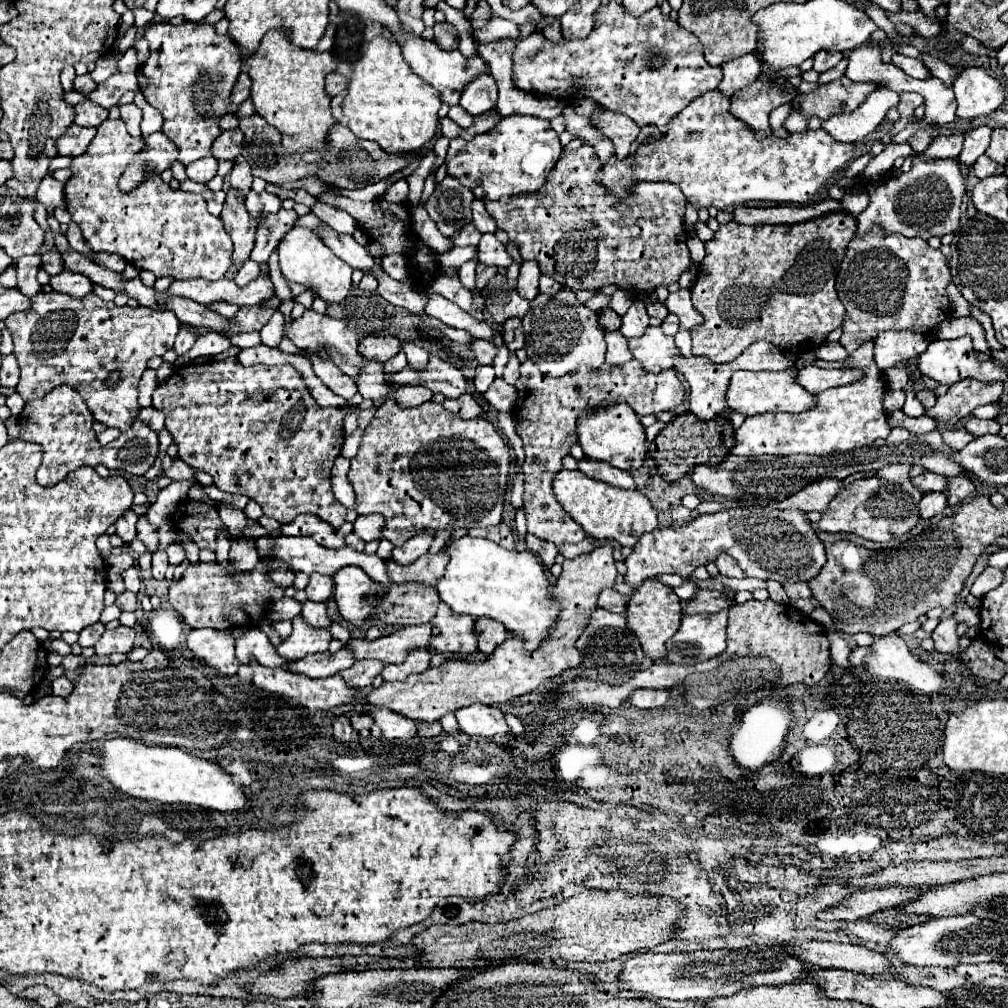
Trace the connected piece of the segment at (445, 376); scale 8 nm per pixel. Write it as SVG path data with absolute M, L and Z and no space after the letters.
M433 354L423 370L405 366L401 372L397 372L397 380L393 380L393 384L395 382L397 386L425 386L433 394L441 394L445 398L455 398L467 392L467 382L459 368Z

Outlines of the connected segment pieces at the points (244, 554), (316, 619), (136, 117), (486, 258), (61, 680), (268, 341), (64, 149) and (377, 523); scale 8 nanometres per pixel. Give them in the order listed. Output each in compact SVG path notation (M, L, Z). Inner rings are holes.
M235 538L233 544L231 544L229 560L231 560L231 564L239 572L251 572L255 568L255 564L259 562L259 554L257 554L257 548L255 548L255 540Z
M307 600L307 602L303 602L301 616L313 628L329 628L329 624L331 624L331 620L327 618L327 604Z
M127 104L127 106L119 106L119 110L121 110L121 120L127 126L127 132L131 136L141 136L141 128L139 128L141 118L143 118L141 108L135 104Z
M483 234L477 250L479 250L479 260L487 266L509 268L513 262L513 258L507 254L505 246L495 238L495 234Z
M59 676L57 680L51 682L51 688L53 688L53 694L57 696L69 696L73 692L73 682L67 676Z
M277 310L275 316L269 320L267 326L263 326L263 330L259 334L261 334L261 340L265 346L279 348L279 342L283 340L283 314Z
M73 124L71 132L67 132L63 140L59 140L59 156L69 156L69 158L81 156L95 138L95 132L97 132L95 128L83 128Z
M369 514L369 516L359 516L355 520L355 534L365 540L365 542L371 542L371 540L381 540L381 530L383 530L383 516L379 514Z

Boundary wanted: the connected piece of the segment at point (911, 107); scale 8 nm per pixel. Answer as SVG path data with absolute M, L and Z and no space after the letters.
M902 93L900 94L900 103L898 106L901 117L893 124L891 131L892 136L897 135L909 123L909 118L913 115L914 110L924 103L924 98L917 93Z

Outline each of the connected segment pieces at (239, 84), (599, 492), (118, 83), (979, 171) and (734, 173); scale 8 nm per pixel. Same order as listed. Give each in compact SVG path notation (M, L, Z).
M241 72L235 86L233 86L233 92L231 92L231 102L233 104L241 104L249 98L249 92L251 92L251 78L247 76L247 72Z
M561 470L555 474L553 492L563 510L595 540L617 540L621 546L635 546L639 536L659 526L653 506L641 492L621 492L609 484L583 476L579 470Z
M129 72L129 74L113 74L109 76L105 82L101 82L87 98L101 104L103 108L111 110L113 106L119 104L121 96L127 92L127 90L133 90L137 92L139 86L137 86L137 76L135 72Z
M979 156L977 162L973 164L973 172L977 178L987 178L987 176L997 176L997 174L1003 174L1003 166L993 162L989 156Z
M719 90L699 96L699 100L693 100L671 120L661 140L641 144L635 154L625 160L611 156L595 180L619 200L627 198L635 182L673 182L695 210L703 206L729 210L751 200L807 204L827 182L837 180L853 158L855 144L837 142L823 128L791 134L785 140L777 136L757 140L755 132L747 128L743 120L729 114L727 108L729 98Z

